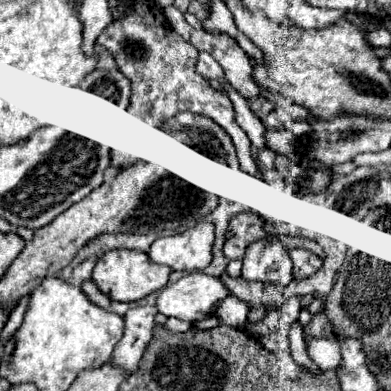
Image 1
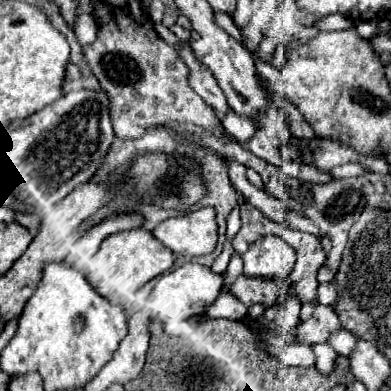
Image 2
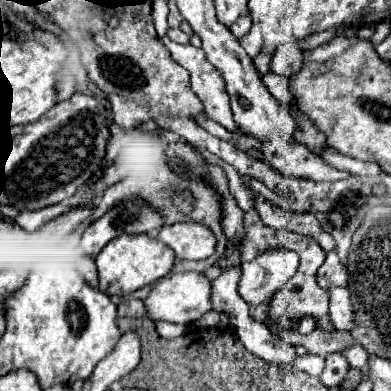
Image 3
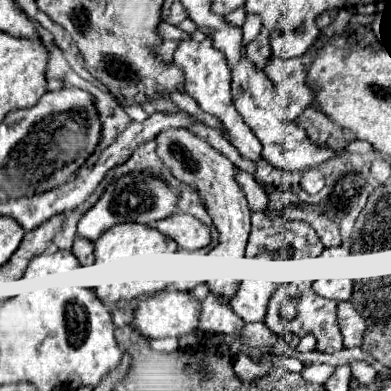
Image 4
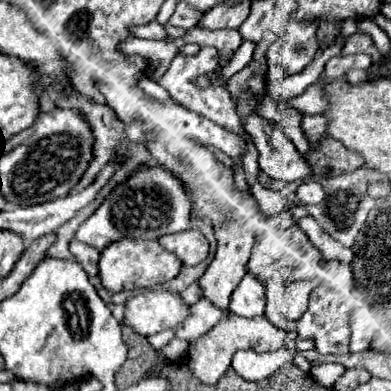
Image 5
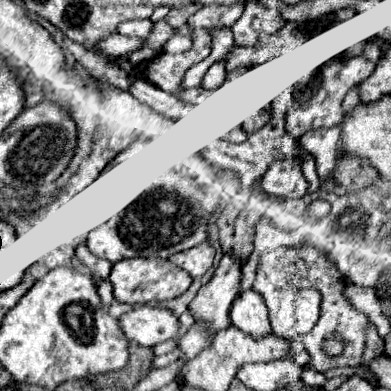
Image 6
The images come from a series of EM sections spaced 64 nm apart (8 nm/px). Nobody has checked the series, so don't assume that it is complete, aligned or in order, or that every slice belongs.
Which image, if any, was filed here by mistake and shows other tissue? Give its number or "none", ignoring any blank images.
none

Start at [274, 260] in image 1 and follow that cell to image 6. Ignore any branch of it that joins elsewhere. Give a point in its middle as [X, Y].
[249, 313]

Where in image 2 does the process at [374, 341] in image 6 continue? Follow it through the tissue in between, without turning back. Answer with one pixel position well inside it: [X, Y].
[326, 293]

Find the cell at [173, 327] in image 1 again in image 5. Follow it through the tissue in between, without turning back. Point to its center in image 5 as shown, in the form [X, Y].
[161, 340]

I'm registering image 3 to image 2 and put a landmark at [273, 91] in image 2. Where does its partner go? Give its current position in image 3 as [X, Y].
[276, 94]

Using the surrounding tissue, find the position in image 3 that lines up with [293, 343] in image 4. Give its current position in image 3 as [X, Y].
[293, 335]

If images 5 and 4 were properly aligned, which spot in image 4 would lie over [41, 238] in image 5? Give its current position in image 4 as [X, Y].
[38, 229]

